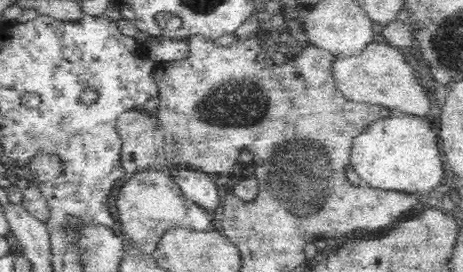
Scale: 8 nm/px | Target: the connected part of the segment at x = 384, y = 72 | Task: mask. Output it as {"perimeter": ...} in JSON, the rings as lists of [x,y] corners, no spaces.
{"perimeter":[[[385,41],[369,42],[356,56],[334,56],[331,73],[332,79],[335,79],[334,87],[352,102],[372,103],[410,116],[423,117],[429,113],[429,92],[420,84],[401,50]]]}

